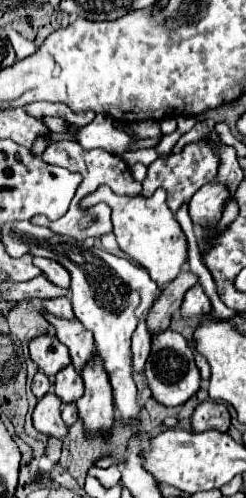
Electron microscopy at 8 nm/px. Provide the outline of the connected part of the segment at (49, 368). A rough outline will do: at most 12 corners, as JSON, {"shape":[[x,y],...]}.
{"shape":[[55,336],[33,338],[31,360],[47,376],[71,364]]}

